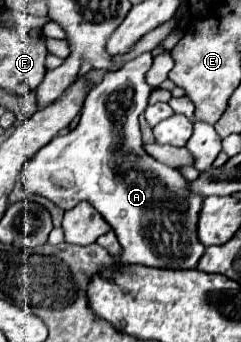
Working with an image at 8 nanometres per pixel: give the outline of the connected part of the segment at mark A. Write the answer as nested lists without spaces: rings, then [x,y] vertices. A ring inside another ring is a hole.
[[[145,52],[129,60],[123,70],[117,70],[115,74],[105,74],[101,84],[97,84],[85,98],[79,126],[65,136],[55,136],[33,158],[29,158],[21,170],[21,184],[27,194],[49,198],[55,206],[63,210],[71,210],[79,202],[89,202],[113,228],[121,244],[121,266],[143,264],[151,268],[191,270],[197,268],[197,262],[205,252],[205,246],[197,238],[197,220],[205,198],[191,192],[189,180],[177,168],[157,162],[143,150],[137,118],[147,108],[147,100],[151,94],[151,88],[145,82],[145,72],[151,68],[151,64],[153,56],[150,52]],[[103,178],[111,180],[115,188],[105,192],[101,188]]]

